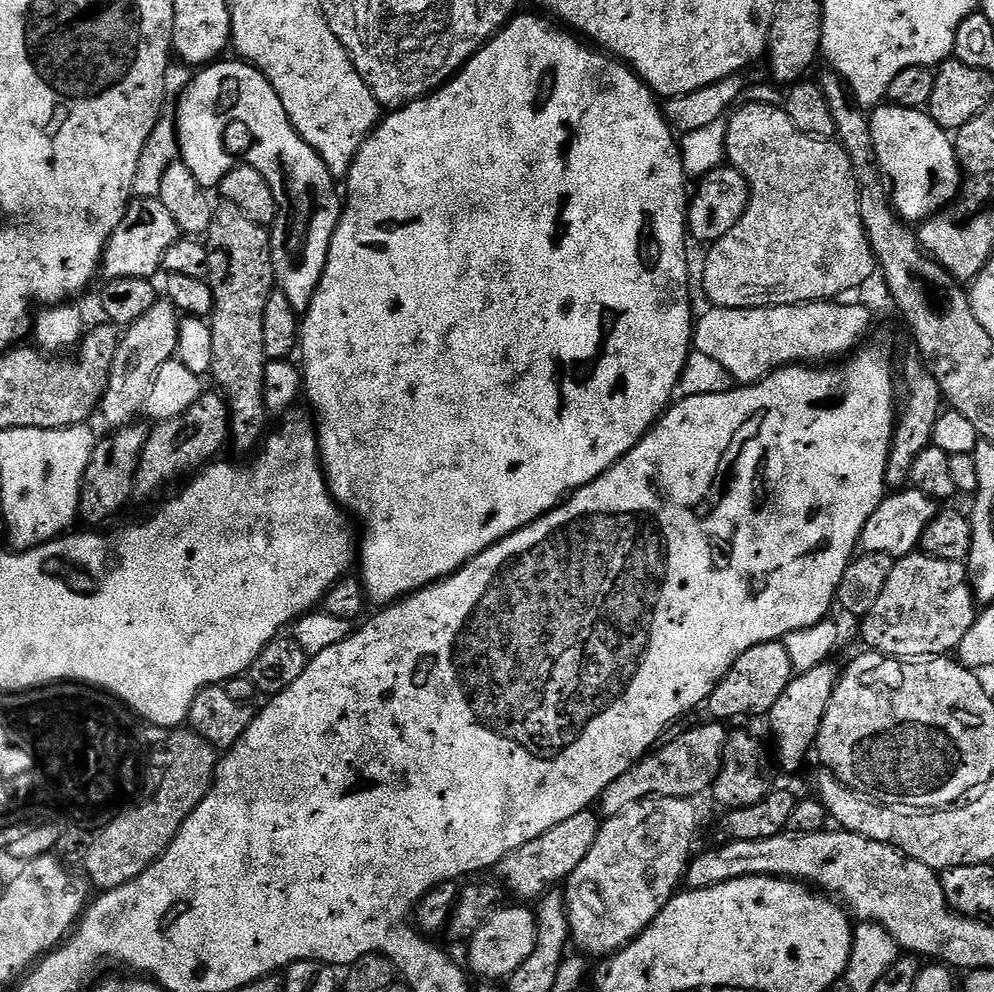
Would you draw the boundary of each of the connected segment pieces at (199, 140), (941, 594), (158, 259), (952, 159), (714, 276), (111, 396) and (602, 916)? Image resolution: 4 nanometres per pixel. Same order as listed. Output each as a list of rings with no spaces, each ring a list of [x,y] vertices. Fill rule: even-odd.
[[[239,58],[228,59],[201,67],[197,71],[200,73],[197,76],[195,73],[189,79],[187,88],[178,97],[180,105],[176,108],[174,119],[176,139],[180,141],[179,159],[190,170],[190,174],[194,174],[201,188],[211,190],[233,168],[232,156],[240,156],[244,148],[248,148],[244,156],[240,156],[243,163],[258,170],[258,174],[266,178],[276,203],[276,223],[270,228],[276,288],[286,294],[286,298],[290,298],[290,306],[294,306],[297,314],[303,314],[307,312],[318,290],[318,282],[326,270],[330,242],[340,221],[342,196],[336,193],[337,181],[330,174],[326,162],[322,162],[320,155],[294,130],[286,110],[282,110],[278,94],[274,94],[274,86],[270,86],[268,79],[253,64]]]
[[[923,554],[902,556],[890,570],[890,579],[874,602],[874,610],[862,618],[863,647],[899,661],[947,657],[959,649],[977,615],[965,561],[950,562]]]
[[[136,198],[128,205],[122,222],[118,222],[118,230],[108,239],[104,248],[104,257],[100,259],[102,276],[105,281],[118,278],[142,278],[152,280],[155,272],[161,271],[166,250],[174,246],[174,242],[182,239],[178,222],[170,218],[170,210],[162,206],[158,198]]]
[[[885,102],[871,113],[874,150],[884,179],[890,185],[892,204],[905,222],[923,222],[956,199],[962,177],[949,133],[933,122],[927,111]]]
[[[745,103],[731,113],[727,121],[728,133],[724,150],[726,160],[731,167],[744,176],[748,183],[748,205],[746,214],[722,239],[716,241],[707,249],[708,257],[704,260],[704,292],[708,295],[708,304],[713,308],[773,308],[787,304],[810,304],[813,302],[832,302],[844,298],[847,292],[860,288],[872,275],[877,275],[878,265],[876,256],[868,241],[866,230],[862,226],[862,218],[858,210],[858,182],[854,178],[854,166],[850,162],[850,154],[835,139],[819,140],[817,136],[807,136],[790,122],[783,108],[775,108],[772,104]]]
[[[160,298],[154,306],[150,306],[150,310],[146,310],[146,314],[142,314],[142,318],[138,318],[138,322],[127,325],[114,354],[108,385],[98,409],[98,416],[104,419],[108,430],[127,428],[141,419],[154,386],[154,378],[158,378],[158,370],[162,370],[162,366],[176,356],[181,319],[181,313],[175,306],[166,298]]]
[[[651,796],[649,800],[643,800],[634,806],[626,806],[626,810],[622,810],[622,814],[609,816],[601,823],[598,838],[594,838],[594,846],[590,846],[590,854],[586,854],[586,858],[582,858],[582,862],[574,869],[574,874],[568,876],[562,888],[564,897],[566,898],[566,910],[568,911],[570,930],[572,931],[571,943],[573,945],[577,944],[577,946],[580,947],[577,949],[579,949],[584,956],[588,958],[594,958],[594,956],[611,958],[615,956],[616,953],[627,946],[630,941],[637,940],[650,926],[650,922],[654,922],[654,918],[658,918],[658,914],[670,903],[672,897],[677,895],[678,889],[681,887],[679,884],[682,884],[682,881],[685,879],[688,862],[694,855],[692,843],[696,840],[696,808],[692,804],[695,803],[693,803],[691,799],[683,800],[682,798]]]

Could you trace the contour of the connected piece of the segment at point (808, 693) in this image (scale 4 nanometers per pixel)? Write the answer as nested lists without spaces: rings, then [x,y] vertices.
[[[832,662],[822,663],[805,673],[793,675],[786,690],[782,690],[782,698],[774,702],[770,713],[772,732],[776,735],[776,752],[786,763],[796,764],[807,752],[815,749],[822,718],[826,714],[826,706],[830,706],[837,679],[838,668]]]

